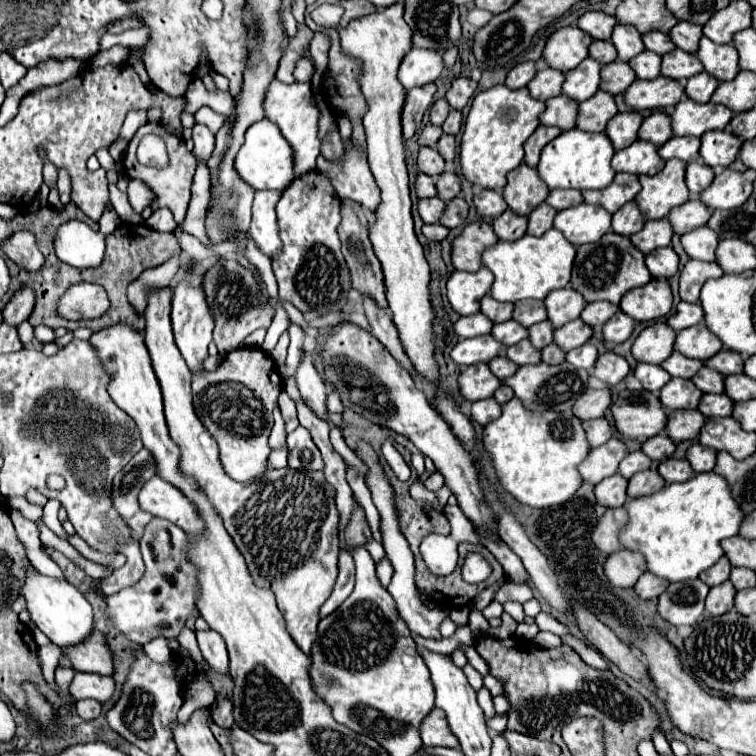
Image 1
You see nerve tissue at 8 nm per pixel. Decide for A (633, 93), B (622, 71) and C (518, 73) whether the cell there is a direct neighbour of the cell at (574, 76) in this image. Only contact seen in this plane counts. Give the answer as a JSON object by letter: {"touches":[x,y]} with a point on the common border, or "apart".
{"A":"apart","B":{"touches":[599,77]},"C":"apart"}

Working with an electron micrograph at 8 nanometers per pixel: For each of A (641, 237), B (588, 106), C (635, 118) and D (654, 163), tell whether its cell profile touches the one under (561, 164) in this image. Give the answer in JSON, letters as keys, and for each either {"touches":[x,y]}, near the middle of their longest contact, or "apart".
{"A":"apart","B":{"touches":[588,131]},"C":{"touches":[610,141]},"D":{"touches":[610,163]}}

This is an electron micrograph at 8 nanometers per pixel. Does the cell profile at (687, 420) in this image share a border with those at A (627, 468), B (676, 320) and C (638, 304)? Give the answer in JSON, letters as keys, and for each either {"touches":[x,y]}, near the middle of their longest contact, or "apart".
{"A":"apart","B":"apart","C":"apart"}

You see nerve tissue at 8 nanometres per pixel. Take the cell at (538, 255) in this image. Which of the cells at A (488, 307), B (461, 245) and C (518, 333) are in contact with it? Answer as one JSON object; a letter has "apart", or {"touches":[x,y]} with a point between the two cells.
{"A":{"touches":[499,299]},"B":{"touches":[484,249]},"C":"apart"}

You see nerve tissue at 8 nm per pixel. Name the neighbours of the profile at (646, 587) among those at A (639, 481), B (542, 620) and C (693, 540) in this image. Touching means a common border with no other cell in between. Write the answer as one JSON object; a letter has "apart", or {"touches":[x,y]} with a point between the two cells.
{"A":"apart","B":"apart","C":{"touches":[658,576]}}

